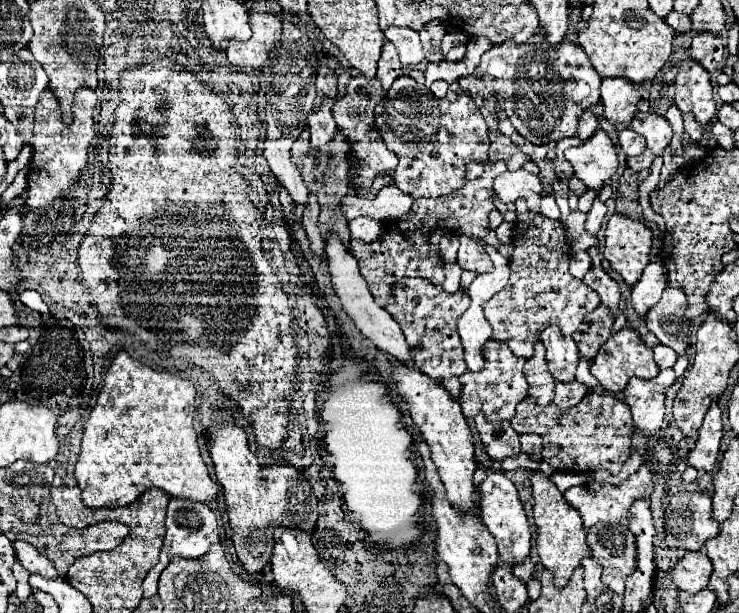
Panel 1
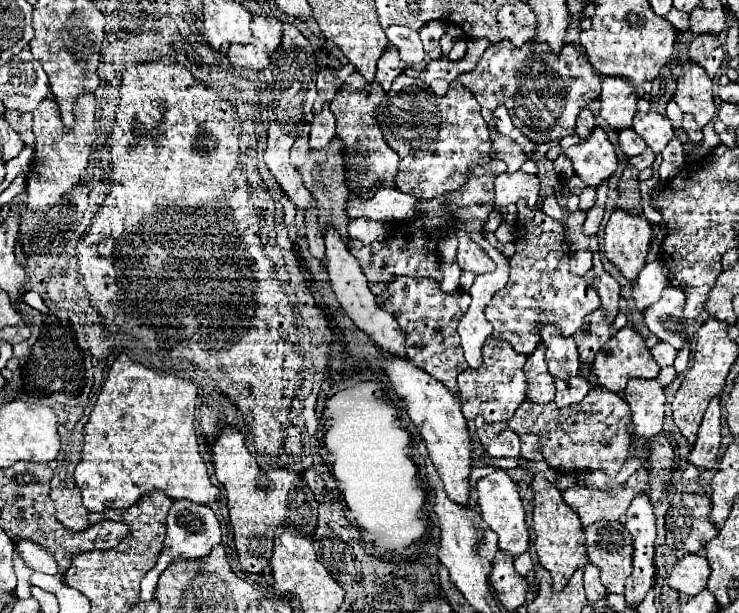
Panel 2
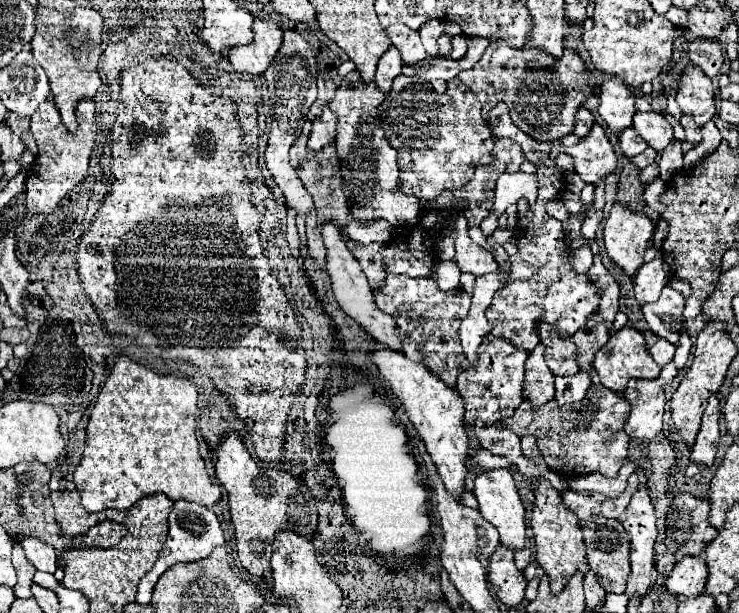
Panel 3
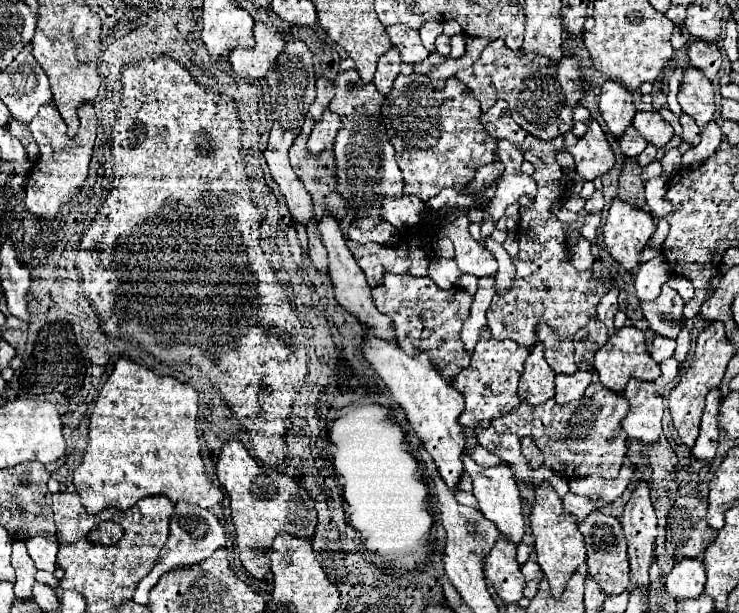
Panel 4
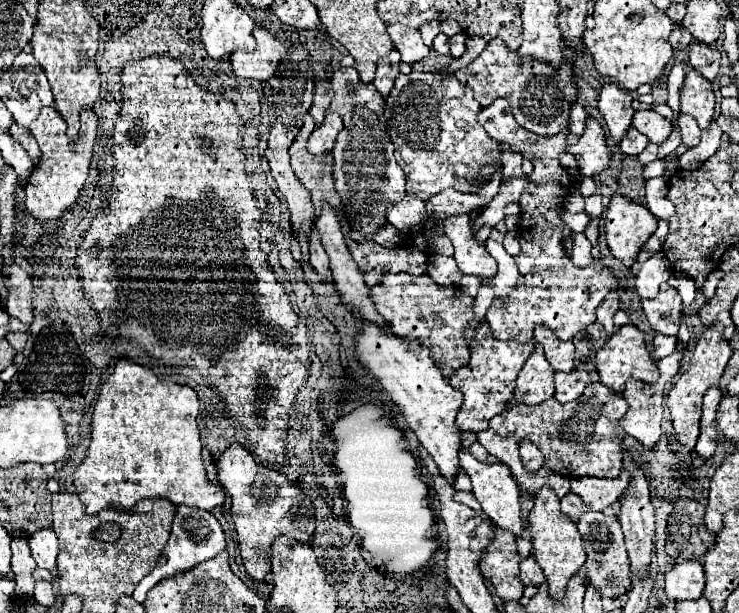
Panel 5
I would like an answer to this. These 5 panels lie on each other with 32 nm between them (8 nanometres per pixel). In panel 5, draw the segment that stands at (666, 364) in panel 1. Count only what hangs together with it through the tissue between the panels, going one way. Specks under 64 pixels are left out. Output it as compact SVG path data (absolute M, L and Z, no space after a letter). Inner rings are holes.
M656 334L654 336L654 352L652 352L652 356L656 360L660 360L660 358L672 354L674 352L674 346L676 346L676 338L664 336L664 334Z

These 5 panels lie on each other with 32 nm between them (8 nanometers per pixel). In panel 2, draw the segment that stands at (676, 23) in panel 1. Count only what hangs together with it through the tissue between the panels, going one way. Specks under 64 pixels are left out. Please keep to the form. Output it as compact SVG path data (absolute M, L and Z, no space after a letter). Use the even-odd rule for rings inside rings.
M672 8L672 10L666 14L666 18L668 18L668 22L670 22L676 30L688 30L688 14Z

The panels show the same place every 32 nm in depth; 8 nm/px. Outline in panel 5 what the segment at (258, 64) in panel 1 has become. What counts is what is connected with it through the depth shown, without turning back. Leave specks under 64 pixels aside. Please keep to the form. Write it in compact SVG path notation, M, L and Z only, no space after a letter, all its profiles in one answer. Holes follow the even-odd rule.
M262 26L254 30L254 38L256 38L256 50L234 52L230 56L230 62L234 74L240 80L268 82L276 74L278 66L282 64L282 58L286 56L286 46Z

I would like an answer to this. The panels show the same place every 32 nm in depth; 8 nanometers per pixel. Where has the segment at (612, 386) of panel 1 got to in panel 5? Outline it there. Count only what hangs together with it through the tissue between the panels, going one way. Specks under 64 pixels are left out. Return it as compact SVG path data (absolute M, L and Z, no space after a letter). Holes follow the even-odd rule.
M634 324L620 326L604 344L602 350L596 352L596 370L600 374L600 382L606 384L608 388L622 392L624 384L634 378L640 382L656 382L658 380L658 368L656 362L652 360L646 344L644 344L644 332L638 330Z

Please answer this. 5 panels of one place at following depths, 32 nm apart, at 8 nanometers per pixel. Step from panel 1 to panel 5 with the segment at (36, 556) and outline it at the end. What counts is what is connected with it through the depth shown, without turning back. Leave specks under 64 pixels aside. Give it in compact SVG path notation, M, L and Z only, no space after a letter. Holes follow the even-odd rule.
M44 528L32 538L28 538L28 546L32 550L32 556L36 560L36 566L52 570L56 566L56 556L58 556L58 538L52 528Z

